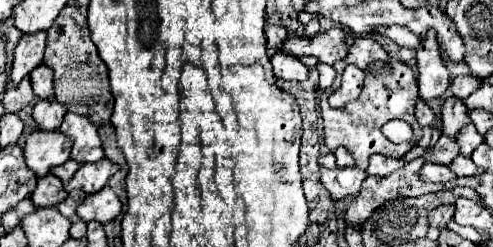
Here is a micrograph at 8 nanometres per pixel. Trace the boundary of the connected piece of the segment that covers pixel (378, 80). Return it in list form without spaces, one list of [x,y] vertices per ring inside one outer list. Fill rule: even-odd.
[[[356,38],[348,50],[348,56],[344,60],[338,60],[334,64],[334,68],[336,68],[336,80],[328,90],[324,90],[326,94],[322,96],[322,102],[320,102],[322,118],[324,118],[324,142],[330,148],[330,152],[334,152],[338,146],[344,146],[352,154],[352,158],[356,160],[356,166],[360,170],[368,168],[368,158],[372,154],[382,154],[388,158],[402,158],[412,148],[412,144],[422,138],[422,126],[414,118],[414,104],[418,100],[418,84],[416,84],[414,70],[408,68],[406,64],[398,62],[396,58],[388,56],[382,50],[382,46],[372,38]],[[348,64],[356,64],[358,68],[362,68],[366,72],[366,82],[364,82],[362,94],[342,108],[330,108],[326,98],[340,86],[340,76]],[[392,118],[400,118],[412,126],[414,142],[394,144],[382,134],[380,128]]]

